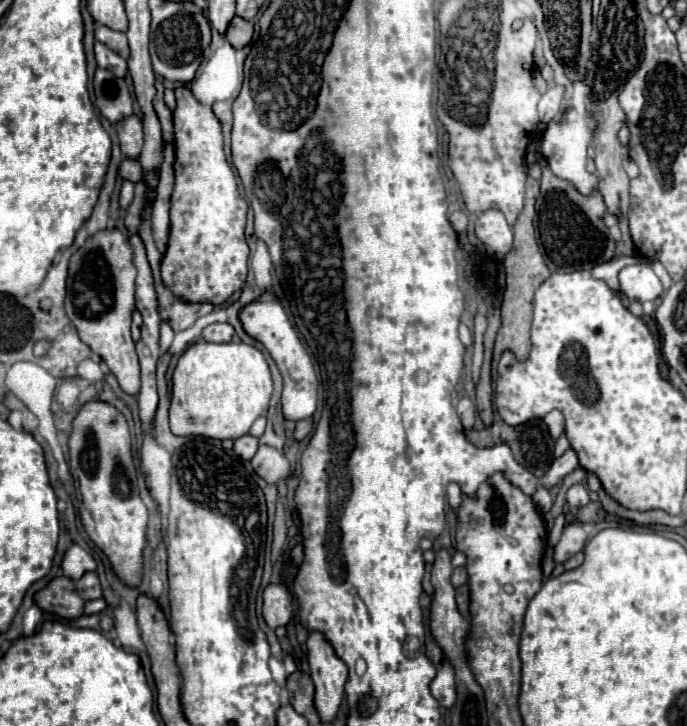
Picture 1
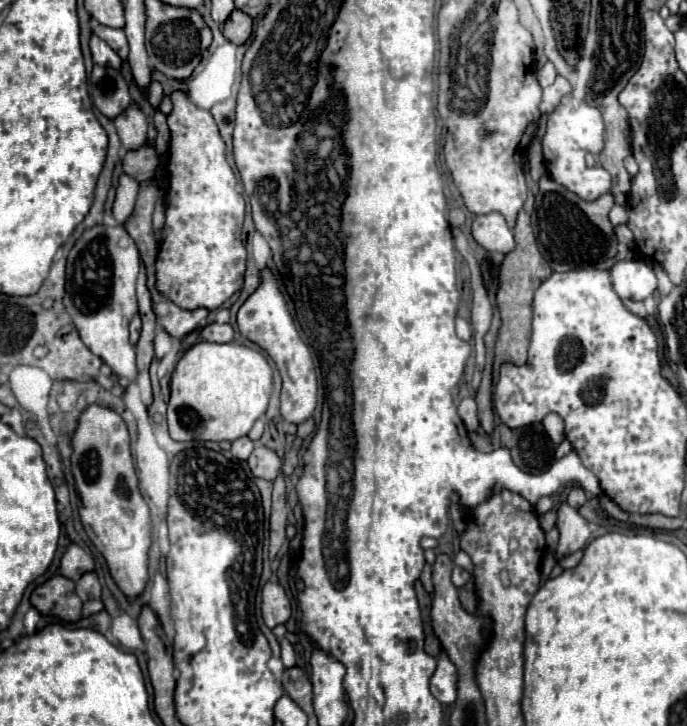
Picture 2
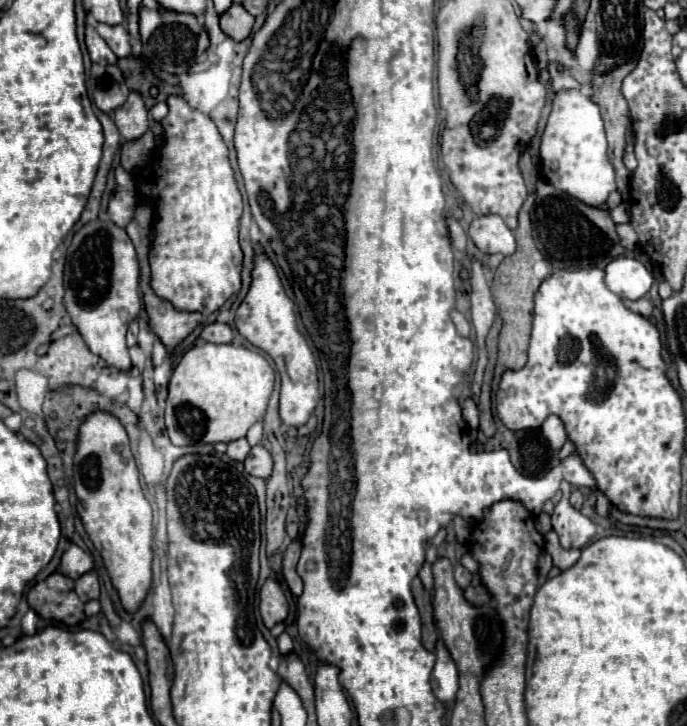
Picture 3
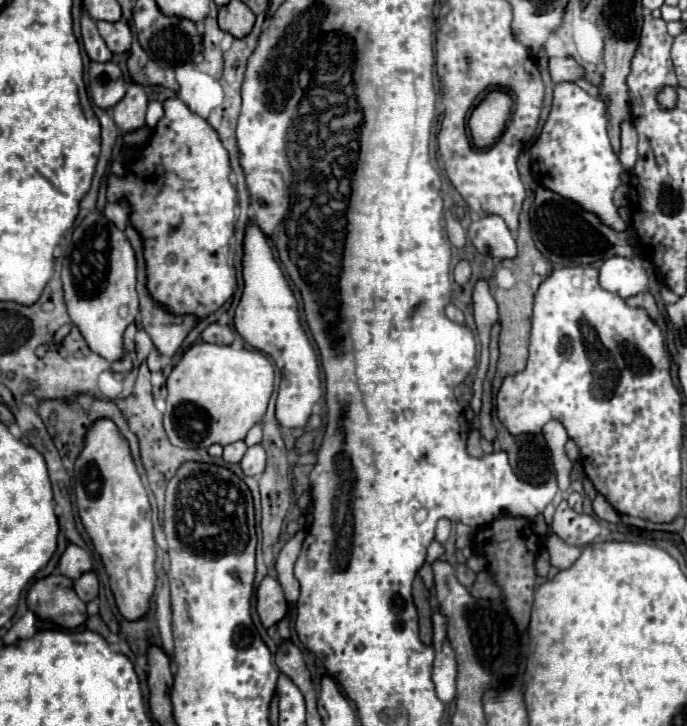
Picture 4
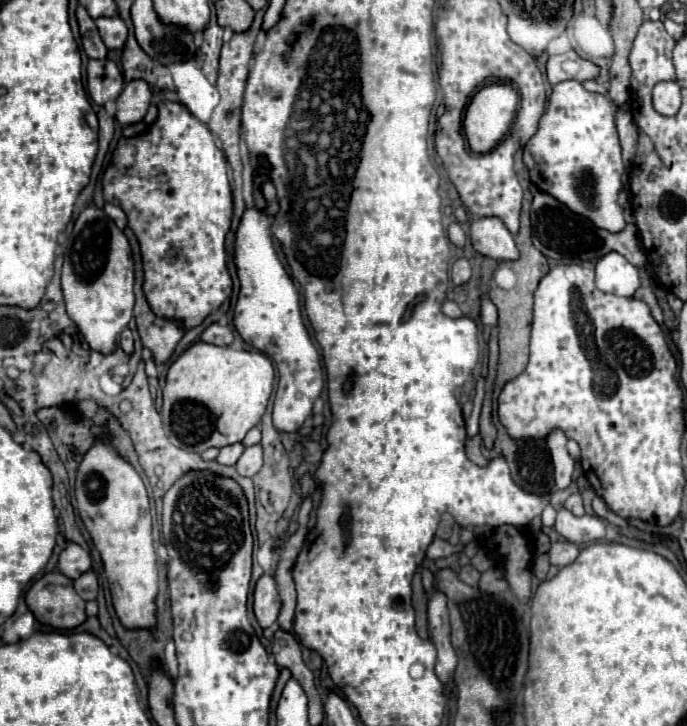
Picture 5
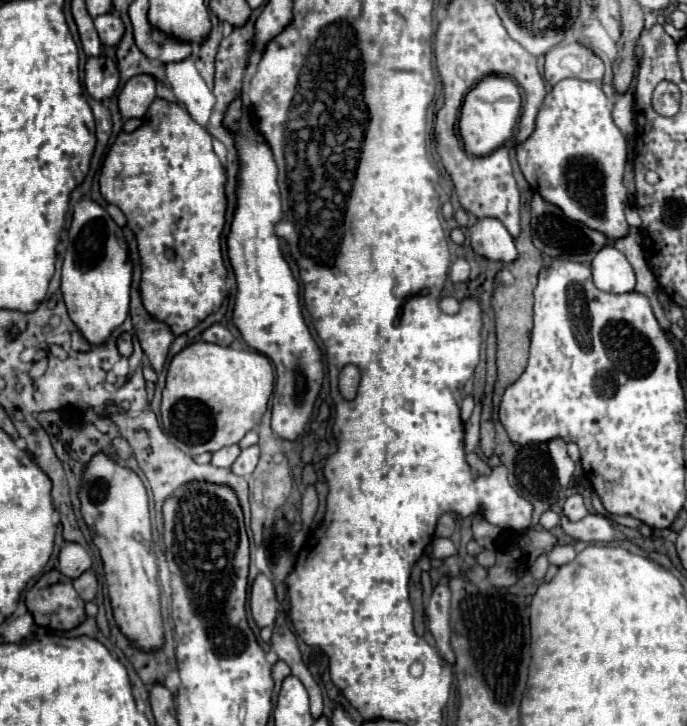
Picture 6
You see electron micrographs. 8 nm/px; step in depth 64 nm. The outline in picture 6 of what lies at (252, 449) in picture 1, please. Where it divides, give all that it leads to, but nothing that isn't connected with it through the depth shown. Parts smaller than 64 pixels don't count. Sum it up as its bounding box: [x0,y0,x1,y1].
[212,444,242,468]

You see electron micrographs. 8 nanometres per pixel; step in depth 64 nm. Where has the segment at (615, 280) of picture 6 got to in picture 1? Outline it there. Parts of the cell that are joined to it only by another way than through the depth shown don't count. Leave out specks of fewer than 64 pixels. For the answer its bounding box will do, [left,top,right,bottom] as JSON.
[618,264,664,302]

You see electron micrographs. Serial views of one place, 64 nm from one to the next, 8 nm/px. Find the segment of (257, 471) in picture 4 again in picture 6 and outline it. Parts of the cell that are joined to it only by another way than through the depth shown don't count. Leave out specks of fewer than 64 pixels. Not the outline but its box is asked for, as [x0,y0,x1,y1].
[232,446,260,476]

